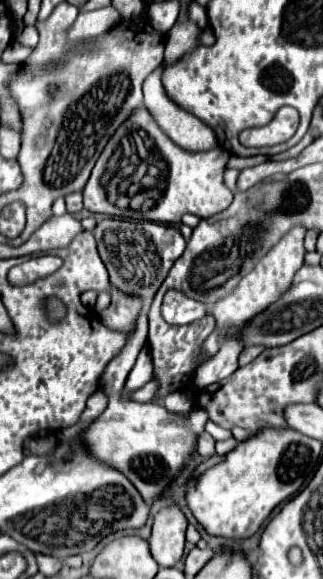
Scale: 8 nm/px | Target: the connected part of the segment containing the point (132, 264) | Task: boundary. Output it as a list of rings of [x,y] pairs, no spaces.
[[[101,219],[95,225],[95,241],[99,249],[99,257],[103,259],[111,285],[117,289],[139,295],[141,299],[153,299],[163,279],[167,277],[173,263],[185,251],[185,239],[181,231],[173,225],[153,223],[153,221],[127,221],[127,219]]]

